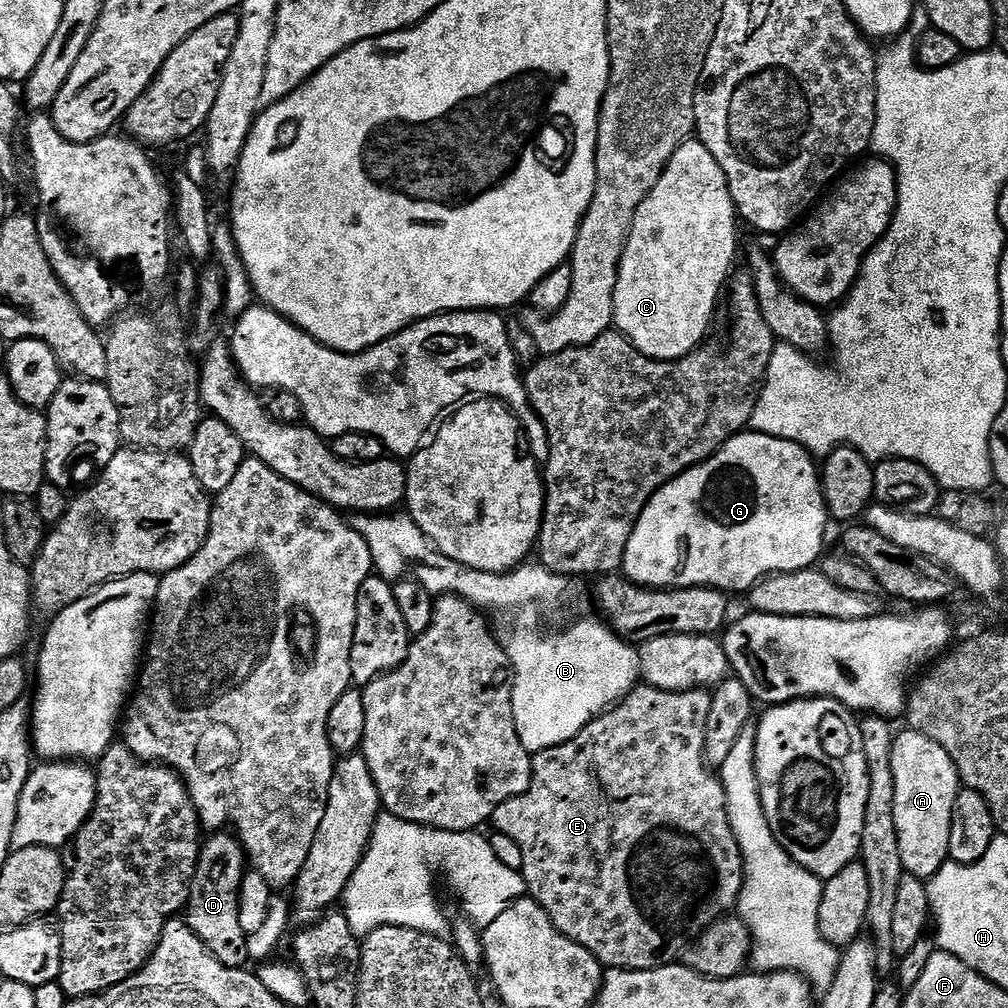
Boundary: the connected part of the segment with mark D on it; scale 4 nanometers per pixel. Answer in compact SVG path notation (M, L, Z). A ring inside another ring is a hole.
M221 830L201 843L192 882L188 885L188 928L204 943L209 954L227 968L244 968L250 960L247 952L249 933L242 930L242 922L238 918L240 884L245 871L246 857L239 840Z

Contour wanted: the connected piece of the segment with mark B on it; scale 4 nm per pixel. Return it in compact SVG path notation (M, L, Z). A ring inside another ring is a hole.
M360 514L355 517L354 527L370 548L373 569L385 580L395 582L405 579L411 573L408 571L416 568L414 578L433 598L445 593L460 596L469 600L473 608L492 614L491 621L510 665L514 726L529 754L570 742L590 721L608 711L613 704L620 703L636 687L640 675L637 649L625 637L613 632L603 619L580 616L576 621L571 620L572 612L568 608L576 604L576 588L569 577L560 576L536 562L525 563L511 572L483 572L462 566L462 562L454 562L437 552L411 516L396 515L400 514Z

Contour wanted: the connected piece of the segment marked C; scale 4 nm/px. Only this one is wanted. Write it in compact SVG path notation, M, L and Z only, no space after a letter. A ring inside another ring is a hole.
M698 138L684 140L632 219L618 266L618 282L614 286L612 319L615 331L651 360L681 360L701 347L712 324L716 303L719 300L721 303L722 293L733 271L736 224L736 203L732 201L722 166L714 162L714 154L710 154Z

